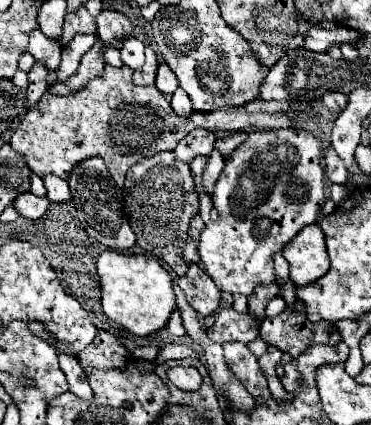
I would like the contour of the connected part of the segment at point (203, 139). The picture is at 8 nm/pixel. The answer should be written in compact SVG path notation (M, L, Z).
M193 129L177 145L175 157L181 159L181 161L185 161L185 163L189 163L197 155L209 157L211 151L213 151L213 143L215 143L215 133L205 131L205 129Z

